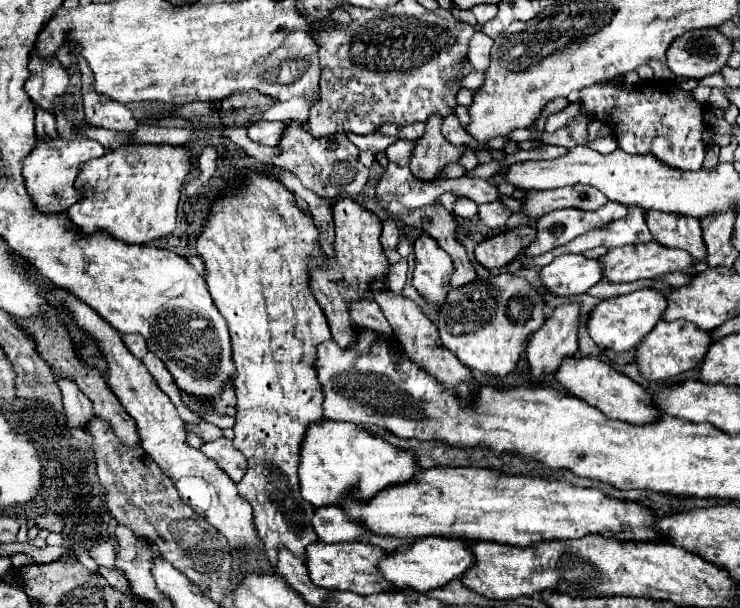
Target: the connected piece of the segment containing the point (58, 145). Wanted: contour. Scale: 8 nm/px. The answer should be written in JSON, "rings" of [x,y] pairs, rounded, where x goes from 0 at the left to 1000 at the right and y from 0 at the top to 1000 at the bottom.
{"rings":[[[81,224],[76,230],[51,230],[41,257],[35,257],[30,280],[35,296],[35,313],[46,329],[46,339],[59,352],[78,352],[95,342],[95,336],[105,332],[108,322],[108,316],[100,309],[100,296],[108,286],[111,270],[124,260],[135,260],[141,253],[143,253],[141,240],[135,240],[127,230],[111,230],[111,224],[103,224],[95,234],[84,230]]]}

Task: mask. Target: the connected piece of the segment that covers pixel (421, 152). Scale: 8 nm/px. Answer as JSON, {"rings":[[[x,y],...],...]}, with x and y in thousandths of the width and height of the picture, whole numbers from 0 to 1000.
{"rings":[[[584,191],[576,201],[576,220],[573,227],[562,230],[559,243],[559,273],[554,273],[557,286],[570,299],[584,299],[597,289],[597,280],[605,270],[619,266],[630,240],[614,240],[595,220],[597,197],[595,191]]]}

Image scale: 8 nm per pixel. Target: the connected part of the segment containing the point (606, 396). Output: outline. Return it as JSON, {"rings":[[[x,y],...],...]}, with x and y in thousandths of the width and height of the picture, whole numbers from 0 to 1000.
{"rings":[[[768,586],[759,592],[749,622],[773,651],[808,671],[822,688],[843,691],[843,694],[854,694],[854,697],[870,697],[870,694],[884,694],[892,684],[892,678],[878,661],[881,658],[878,648],[865,632],[859,632],[849,618],[832,612],[827,602],[814,595],[808,586]]]}

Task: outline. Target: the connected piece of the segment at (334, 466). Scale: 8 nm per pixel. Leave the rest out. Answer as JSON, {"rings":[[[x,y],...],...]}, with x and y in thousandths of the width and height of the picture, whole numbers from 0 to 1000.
{"rings":[[[435,691],[414,704],[405,730],[405,809],[422,832],[454,832],[462,819],[481,806],[489,822],[503,819],[516,803],[549,793],[562,780],[562,757],[554,740],[541,740],[524,730],[519,720],[500,714],[497,707],[473,694]]]}

